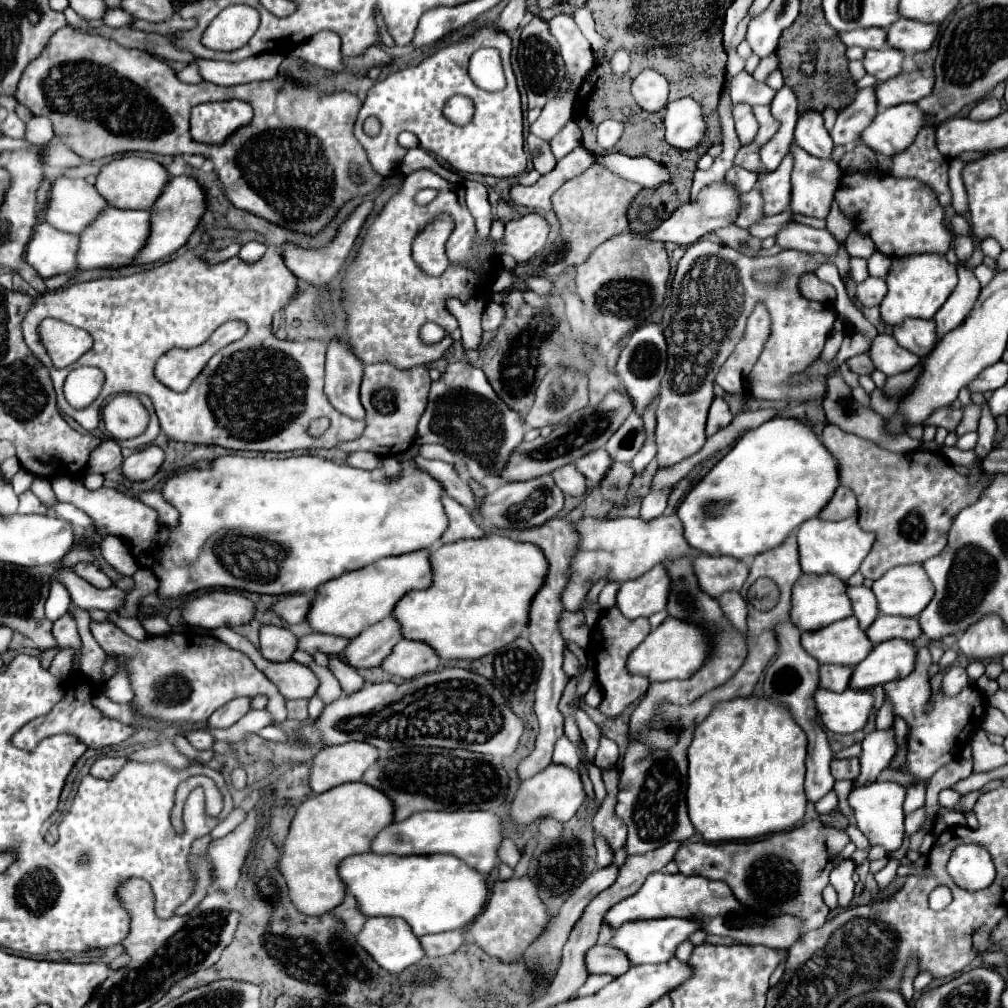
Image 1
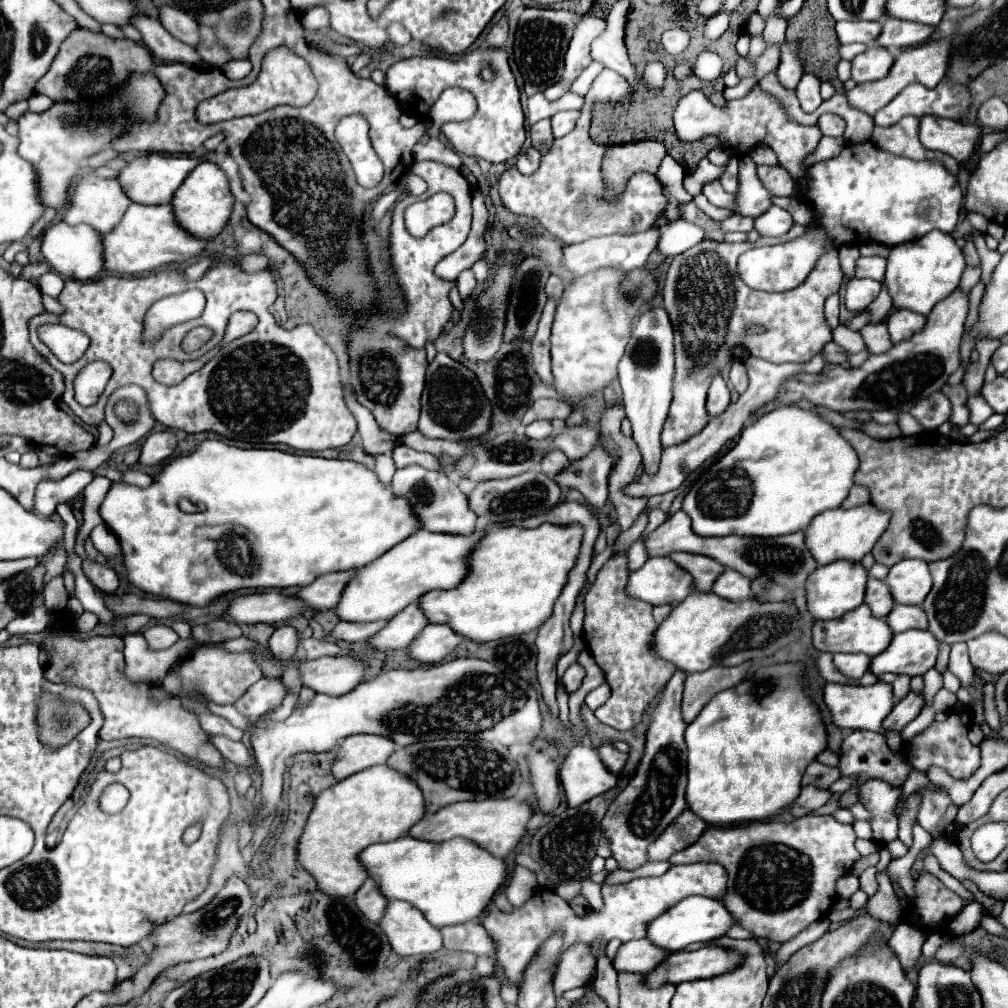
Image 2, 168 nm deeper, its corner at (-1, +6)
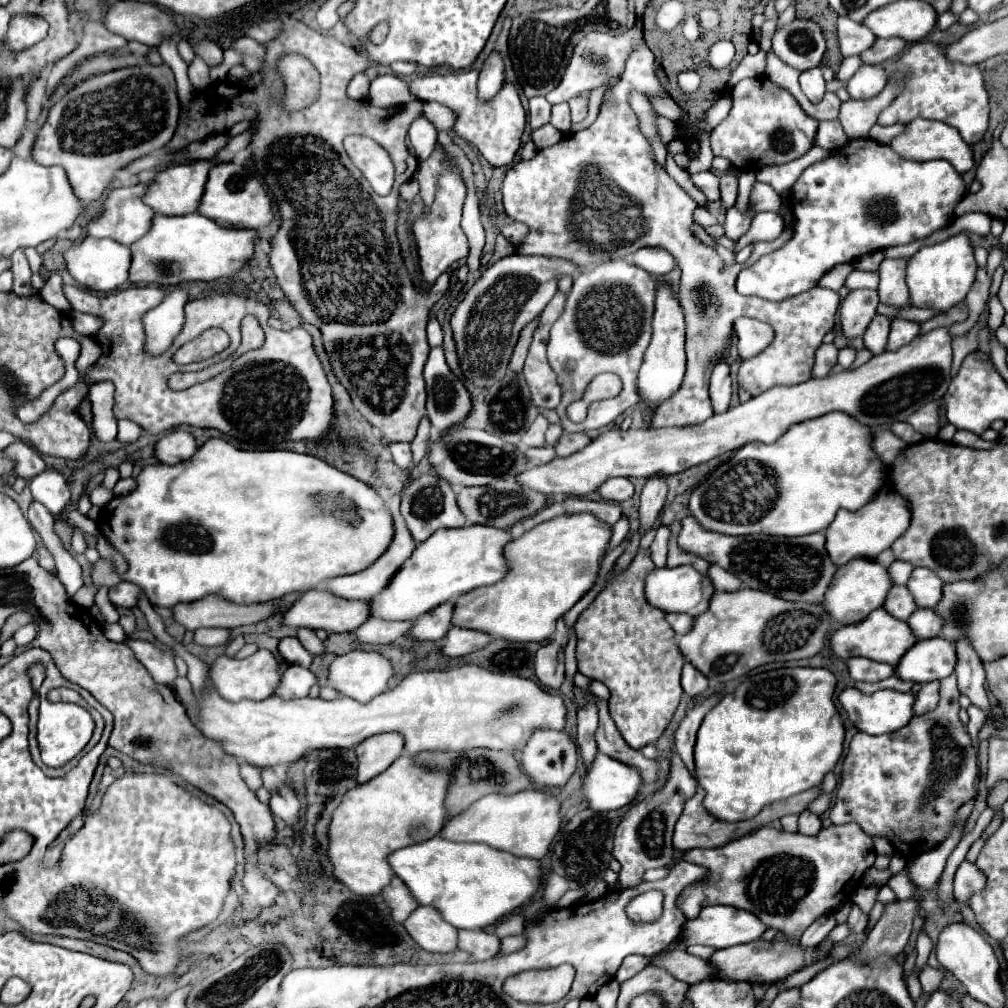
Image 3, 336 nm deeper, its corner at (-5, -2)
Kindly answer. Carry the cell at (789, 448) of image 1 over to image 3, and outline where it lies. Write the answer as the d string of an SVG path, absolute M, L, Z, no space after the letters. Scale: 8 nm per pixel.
M845 412L793 424L771 444L749 442L693 490L691 516L709 532L727 536L767 532L791 538L821 532L837 510L859 510L881 488L885 466L869 442L871 430Z

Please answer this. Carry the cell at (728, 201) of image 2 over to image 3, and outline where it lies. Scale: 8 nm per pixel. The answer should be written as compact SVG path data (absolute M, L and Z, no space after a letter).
M699 172L695 176L691 176L695 186L703 190L703 194L707 196L709 202L717 202L719 200L719 180L713 172Z

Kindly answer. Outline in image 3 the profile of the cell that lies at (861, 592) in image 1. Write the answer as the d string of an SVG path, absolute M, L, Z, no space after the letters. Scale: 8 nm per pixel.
M893 586L893 588L889 590L885 602L883 602L883 608L885 608L891 616L895 616L895 618L907 620L907 616L911 616L911 612L913 612L917 606L915 606L915 600L913 600L913 596L907 592L905 586Z

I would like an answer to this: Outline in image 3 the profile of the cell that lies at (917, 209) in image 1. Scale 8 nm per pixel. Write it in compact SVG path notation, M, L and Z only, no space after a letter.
M871 138L849 140L849 144L843 146L843 152L831 152L831 156L827 156L823 162L809 166L791 190L795 214L793 238L783 248L765 254L753 266L747 266L739 272L737 292L743 296L785 300L815 288L821 276L837 264L855 262L869 252L923 240L937 230L949 228L955 220L955 206L967 192L961 174L955 172L955 168L951 168L947 160L907 160L889 146L875 144L875 140Z

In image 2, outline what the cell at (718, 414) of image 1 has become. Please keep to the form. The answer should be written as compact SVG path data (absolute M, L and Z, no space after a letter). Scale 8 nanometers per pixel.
M715 374L707 392L707 412L709 416L719 416L727 410L727 406L729 406L729 388L721 378L721 374Z

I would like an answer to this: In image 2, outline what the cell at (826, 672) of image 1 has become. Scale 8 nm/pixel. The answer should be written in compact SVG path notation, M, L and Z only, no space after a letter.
M835 654L833 664L845 676L859 680L869 670L871 656L865 656L865 654Z

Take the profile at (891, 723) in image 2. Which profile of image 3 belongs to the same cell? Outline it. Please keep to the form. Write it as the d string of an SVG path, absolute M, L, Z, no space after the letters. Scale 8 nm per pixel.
M927 682L923 684L923 688L919 690L915 704L913 704L913 716L923 716L927 712L931 712L937 706L939 700L939 682Z

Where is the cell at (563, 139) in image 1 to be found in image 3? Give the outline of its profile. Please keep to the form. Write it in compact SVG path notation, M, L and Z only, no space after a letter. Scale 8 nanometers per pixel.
M555 104L553 112L551 112L551 124L561 132L561 134L569 134L573 130L571 118L569 118L569 104Z

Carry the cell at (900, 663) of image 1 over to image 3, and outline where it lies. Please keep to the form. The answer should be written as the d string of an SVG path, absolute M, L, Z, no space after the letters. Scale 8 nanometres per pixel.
M945 638L917 640L895 666L895 674L909 682L933 682L955 670L955 646Z

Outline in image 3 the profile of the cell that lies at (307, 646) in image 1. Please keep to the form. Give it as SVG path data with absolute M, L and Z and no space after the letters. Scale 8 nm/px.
M379 618L367 620L367 624L361 624L355 630L355 636L359 642L367 644L391 644L397 638L405 636L411 628L411 622L387 622Z

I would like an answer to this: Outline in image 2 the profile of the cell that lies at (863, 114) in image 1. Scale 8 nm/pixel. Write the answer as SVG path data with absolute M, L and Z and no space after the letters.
M823 114L819 118L819 128L823 132L823 136L833 136L833 138L841 138L845 132L845 122L835 116L835 114Z

